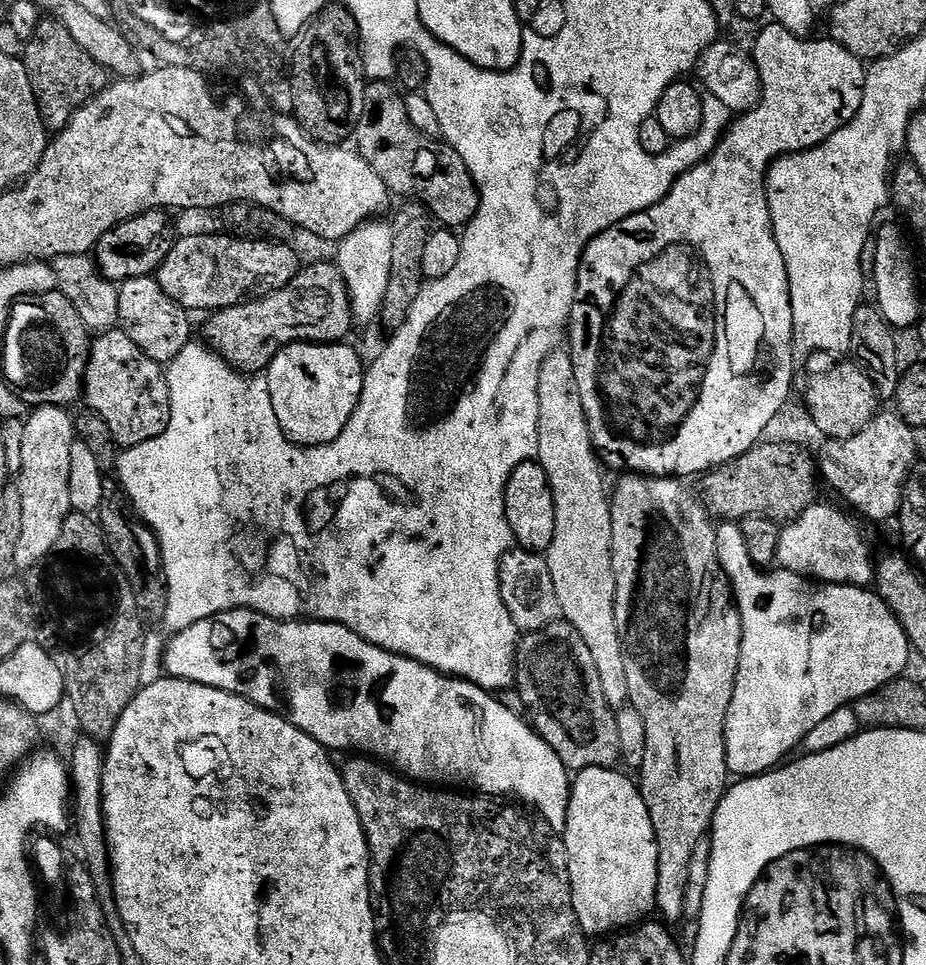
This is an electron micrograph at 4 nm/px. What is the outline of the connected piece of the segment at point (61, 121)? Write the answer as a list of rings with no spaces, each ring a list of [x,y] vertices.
[[[51,18],[41,19],[37,24],[34,34],[25,43],[22,59],[34,90],[34,98],[38,102],[40,117],[52,134],[67,126],[72,115],[110,83],[110,73],[98,66],[98,62],[94,62],[94,58],[90,58],[90,54],[86,54],[78,42],[74,42],[66,26]]]

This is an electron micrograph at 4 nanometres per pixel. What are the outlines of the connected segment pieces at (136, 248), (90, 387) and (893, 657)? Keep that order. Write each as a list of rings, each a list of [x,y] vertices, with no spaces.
[[[164,210],[146,212],[135,216],[110,230],[96,243],[94,259],[101,274],[113,284],[119,286],[130,278],[152,276],[160,269],[166,254],[170,254],[174,243],[172,224],[168,221],[169,213]]]
[[[109,330],[101,332],[91,341],[88,349],[88,369],[84,372],[83,403],[91,411],[96,412],[106,426],[110,426],[110,434],[121,449],[133,448],[142,442],[150,442],[150,438],[158,438],[162,430],[170,422],[170,386],[168,373],[154,358],[146,358],[134,342],[122,331]]]
[[[739,526],[733,527],[730,535],[721,535],[718,543],[720,546],[720,571],[727,575],[729,581],[734,582],[734,603],[740,612],[744,631],[734,698],[730,702],[730,710],[726,714],[726,726],[724,727],[728,771],[736,778],[762,776],[765,772],[773,771],[777,766],[783,765],[793,755],[791,752],[803,745],[806,734],[810,734],[810,730],[814,730],[814,726],[818,726],[818,722],[823,722],[829,714],[834,714],[834,710],[855,705],[856,701],[861,700],[866,694],[886,686],[891,680],[901,679],[905,675],[904,667],[908,664],[908,656],[910,657],[910,645],[898,618],[894,618],[890,606],[886,606],[886,602],[882,597],[877,596],[875,591],[855,584],[821,584],[797,576],[795,572],[761,570],[749,561],[748,551],[744,549],[744,535]]]

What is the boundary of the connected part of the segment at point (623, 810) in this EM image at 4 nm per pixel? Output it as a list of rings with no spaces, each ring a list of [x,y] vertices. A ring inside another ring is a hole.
[[[587,768],[575,773],[570,784],[568,794],[568,817],[564,823],[562,833],[564,848],[568,852],[568,873],[570,874],[570,886],[572,887],[572,905],[576,921],[585,937],[604,938],[609,934],[615,934],[621,930],[627,930],[643,921],[648,911],[656,908],[656,886],[658,884],[658,844],[654,834],[654,824],[650,822],[650,810],[646,810],[646,802],[642,798],[637,781],[628,776],[623,776],[616,768]]]

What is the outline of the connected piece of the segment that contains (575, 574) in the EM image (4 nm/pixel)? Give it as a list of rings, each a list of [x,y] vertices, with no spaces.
[[[568,350],[552,352],[550,358],[546,358],[546,362],[542,362],[542,370],[538,374],[538,450],[536,454],[542,470],[546,470],[546,478],[550,482],[552,493],[554,494],[554,542],[547,550],[546,559],[550,566],[550,578],[554,578],[554,594],[558,594],[560,614],[567,623],[574,626],[574,630],[578,630],[582,642],[586,642],[586,646],[590,646],[590,654],[594,658],[594,666],[598,666],[598,678],[602,678],[602,694],[606,694],[608,705],[611,708],[619,710],[628,704],[628,687],[626,686],[624,651],[622,650],[622,642],[618,638],[618,622],[614,618],[616,587],[614,586],[614,566],[612,565],[612,506],[609,489],[604,489],[604,476],[600,473],[602,460],[595,446],[592,445],[590,430],[586,422],[586,410],[582,410],[582,394],[578,394],[578,378],[574,378],[572,353]]]

